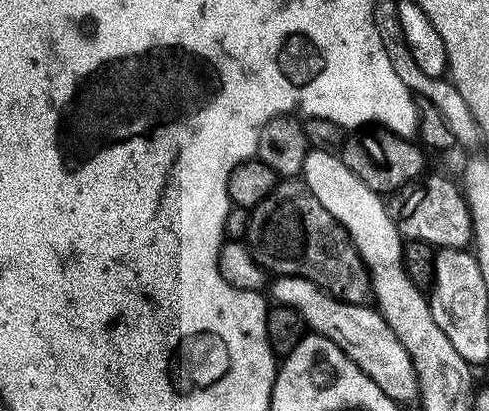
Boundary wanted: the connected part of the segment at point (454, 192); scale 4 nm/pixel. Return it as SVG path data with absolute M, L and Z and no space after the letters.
M426 177L408 184L398 194L399 214L396 212L393 220L399 235L411 243L435 245L436 250L462 250L469 241L469 214L460 186L443 177Z

